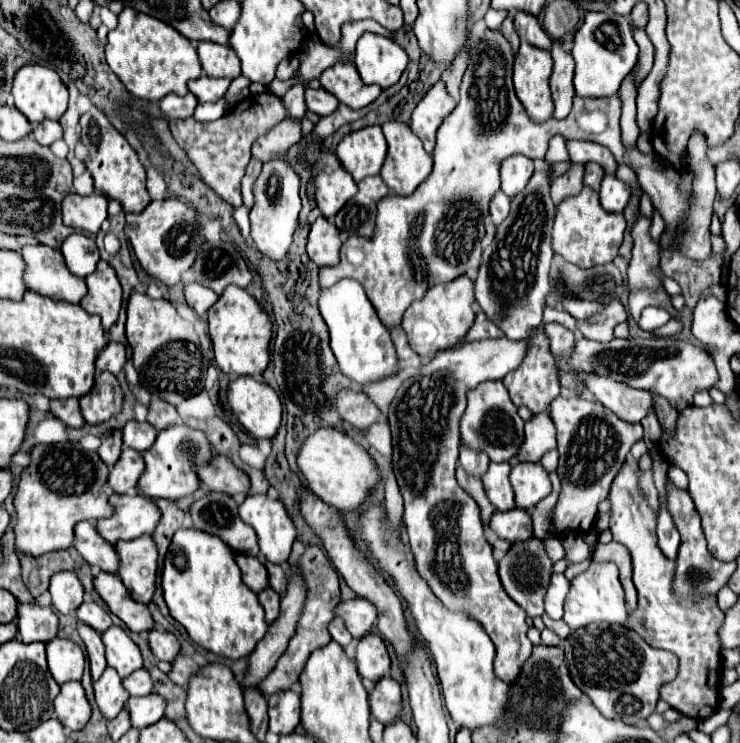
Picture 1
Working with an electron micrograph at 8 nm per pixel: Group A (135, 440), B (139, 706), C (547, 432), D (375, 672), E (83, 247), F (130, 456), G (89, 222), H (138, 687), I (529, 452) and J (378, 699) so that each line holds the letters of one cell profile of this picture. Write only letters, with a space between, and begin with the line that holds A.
A
B
C I
D
E
F
G
H
J

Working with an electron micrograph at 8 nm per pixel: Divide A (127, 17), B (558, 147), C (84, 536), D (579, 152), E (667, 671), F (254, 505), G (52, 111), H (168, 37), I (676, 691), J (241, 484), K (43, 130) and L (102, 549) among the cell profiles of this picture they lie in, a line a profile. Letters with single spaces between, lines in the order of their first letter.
A H
B
C L
D
E
F
G
I
J
K

